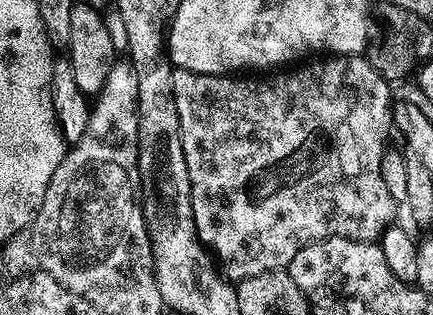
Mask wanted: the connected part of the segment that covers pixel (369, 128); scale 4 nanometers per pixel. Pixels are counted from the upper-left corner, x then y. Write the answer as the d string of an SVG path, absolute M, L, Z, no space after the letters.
M327 55L325 58L315 59L313 62L291 67L289 70L278 70L267 76L270 76L267 80L242 80L246 78L238 74L209 76L179 68L170 78L170 92L174 95L178 131L182 138L182 153L186 163L188 197L190 212L194 216L194 231L197 232L199 241L208 248L210 244L211 250L223 260L221 271L230 282L247 280L256 272L277 272L285 269L292 262L292 258L296 258L296 254L304 250L304 246L326 240L330 236L343 236L349 240L367 242L377 241L384 229L395 223L394 215L400 208L399 201L394 200L392 194L388 194L388 186L384 186L380 170L382 155L388 150L386 135L392 132L391 81L382 77L361 55L352 57Z

